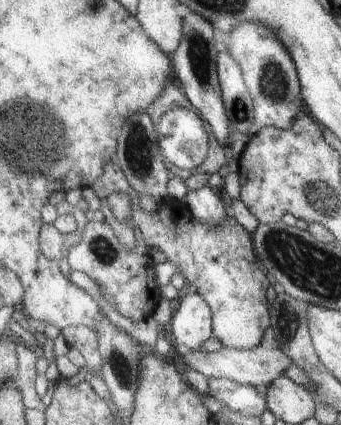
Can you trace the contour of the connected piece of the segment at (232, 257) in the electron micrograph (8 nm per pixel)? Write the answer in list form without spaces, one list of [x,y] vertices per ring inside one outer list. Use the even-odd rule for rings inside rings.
[[[110,161],[105,167],[99,180],[91,184],[100,200],[100,209],[105,217],[104,221],[111,224],[111,210],[107,198],[113,192],[123,192],[131,200],[131,220],[129,226],[134,225],[139,230],[141,238],[149,248],[160,251],[166,256],[167,262],[175,266],[186,283],[191,284],[192,290],[210,305],[214,314],[215,337],[221,340],[223,347],[251,350],[256,348],[263,338],[263,332],[269,328],[269,310],[267,310],[267,288],[269,280],[261,272],[259,262],[253,252],[251,236],[237,224],[234,217],[225,218],[221,228],[211,228],[201,220],[194,218],[188,206],[171,204],[161,200],[155,204],[155,210],[145,211],[140,206],[140,197],[133,185],[127,181],[126,174],[119,166]]]

